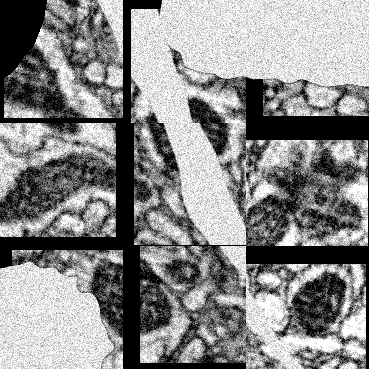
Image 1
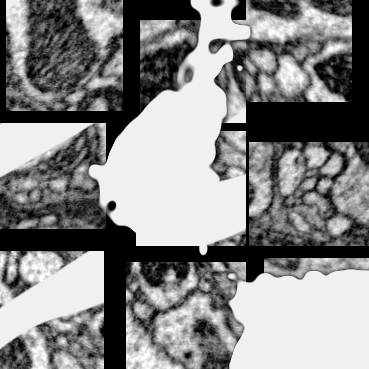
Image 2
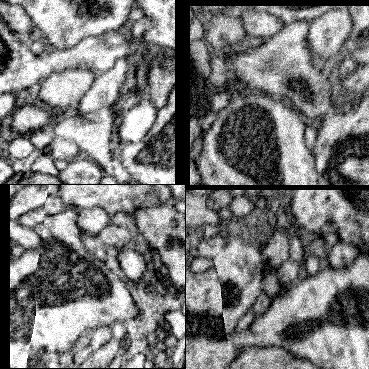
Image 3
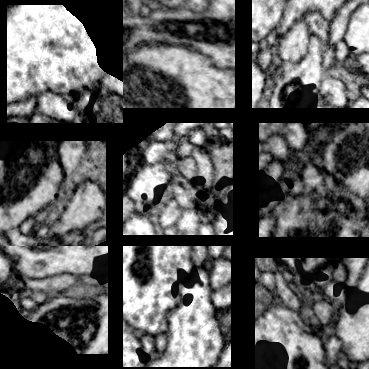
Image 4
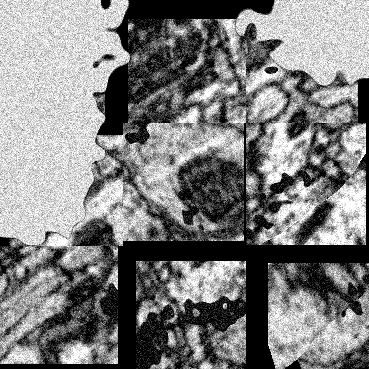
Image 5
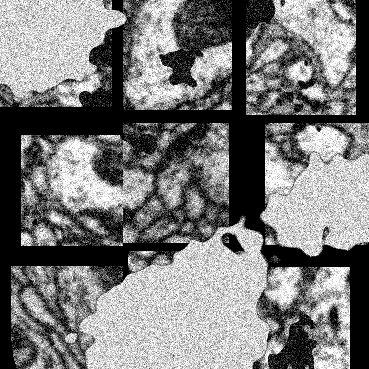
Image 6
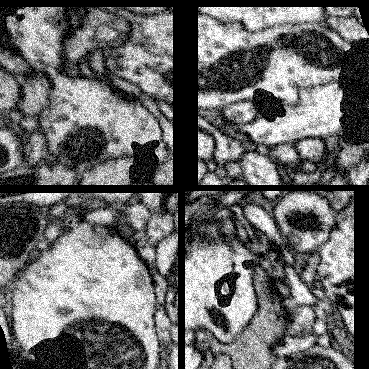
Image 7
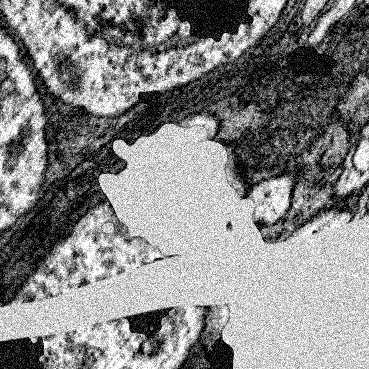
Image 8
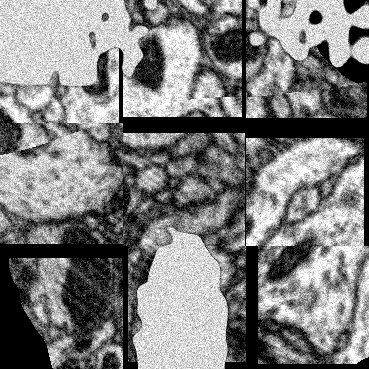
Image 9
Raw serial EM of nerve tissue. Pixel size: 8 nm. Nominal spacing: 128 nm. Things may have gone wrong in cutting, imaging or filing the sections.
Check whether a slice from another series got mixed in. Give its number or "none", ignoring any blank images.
8

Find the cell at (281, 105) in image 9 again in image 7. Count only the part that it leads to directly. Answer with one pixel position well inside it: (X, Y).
(286, 153)

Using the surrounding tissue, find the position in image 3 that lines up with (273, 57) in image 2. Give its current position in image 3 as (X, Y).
(279, 280)

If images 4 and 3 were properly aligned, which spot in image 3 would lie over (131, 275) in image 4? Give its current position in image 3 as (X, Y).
(355, 163)

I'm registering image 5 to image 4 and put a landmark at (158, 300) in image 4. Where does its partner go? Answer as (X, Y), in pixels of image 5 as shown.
(303, 191)

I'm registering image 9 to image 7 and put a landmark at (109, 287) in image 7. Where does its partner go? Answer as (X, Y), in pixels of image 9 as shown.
(86, 170)

